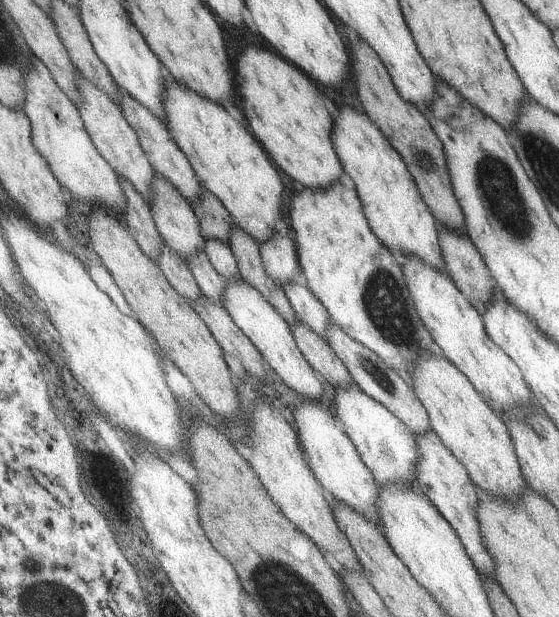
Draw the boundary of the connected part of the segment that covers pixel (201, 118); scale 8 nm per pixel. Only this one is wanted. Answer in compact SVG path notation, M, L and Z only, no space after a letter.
M168 78L163 103L167 129L189 160L200 183L221 200L235 225L252 235L259 243L268 240L269 236L276 232L277 222L282 219L279 209L283 185L279 173L273 167L273 161L265 155L257 139L247 131L244 123L237 121L221 104L204 98L175 79Z

